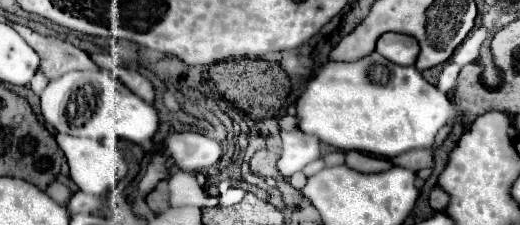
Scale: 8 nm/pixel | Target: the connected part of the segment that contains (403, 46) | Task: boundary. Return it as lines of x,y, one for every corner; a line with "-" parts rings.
387,32
377,40
377,48
375,48
383,58
387,58
393,64
399,66
411,66
415,64
417,56
419,56
419,44
413,36
407,34
393,34

